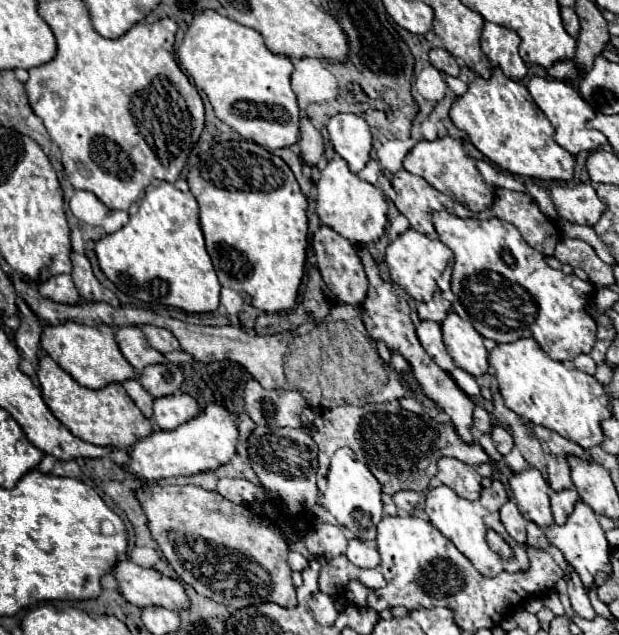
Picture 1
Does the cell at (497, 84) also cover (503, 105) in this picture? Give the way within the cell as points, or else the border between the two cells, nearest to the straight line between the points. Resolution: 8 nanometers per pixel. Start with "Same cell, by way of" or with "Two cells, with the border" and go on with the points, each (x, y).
Same cell, by way of (497, 103)

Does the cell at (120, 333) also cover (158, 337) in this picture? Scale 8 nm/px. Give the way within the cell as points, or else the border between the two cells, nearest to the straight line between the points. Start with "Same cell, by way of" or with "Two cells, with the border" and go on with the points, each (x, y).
Two cells, with the border (140, 327), (143, 331), (143, 334), (145, 334), (145, 338), (147, 339), (147, 342), (150, 344), (150, 347), (164, 354)

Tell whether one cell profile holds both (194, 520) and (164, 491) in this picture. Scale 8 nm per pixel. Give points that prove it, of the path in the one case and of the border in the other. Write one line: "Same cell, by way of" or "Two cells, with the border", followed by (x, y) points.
Same cell, by way of (190, 517), (167, 499)

